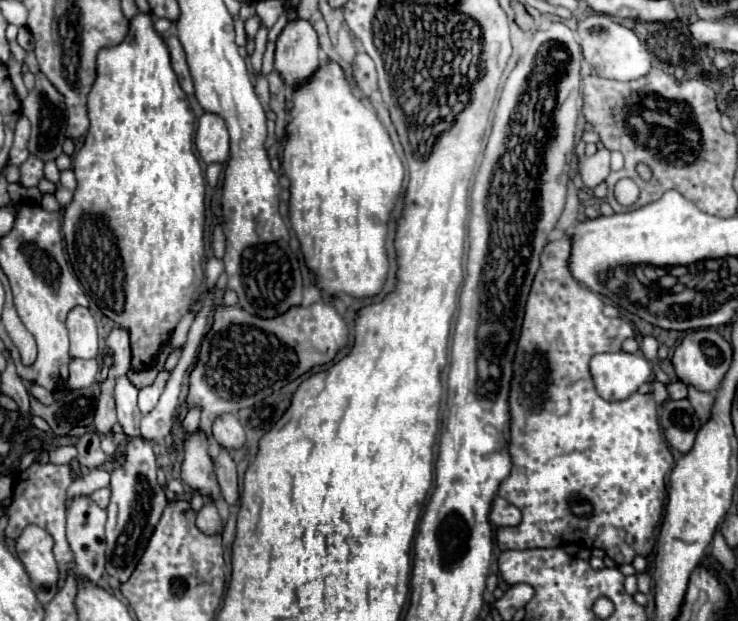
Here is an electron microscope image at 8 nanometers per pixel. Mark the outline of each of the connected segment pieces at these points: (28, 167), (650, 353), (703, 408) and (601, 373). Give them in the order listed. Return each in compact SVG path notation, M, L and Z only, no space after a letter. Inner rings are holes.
M28 158L22 166L20 166L20 184L24 188L30 188L30 186L38 186L40 178L42 178L42 162L38 158Z
M646 336L646 338L642 340L640 348L642 348L642 352L644 352L644 356L646 356L648 360L656 362L656 358L658 358L658 340L656 340L656 338Z
M688 386L688 400L692 402L692 408L696 410L696 416L702 422L708 422L708 418L712 414L712 406L714 406L714 394L700 392L700 390Z
M596 354L590 360L590 372L598 394L608 400L630 398L644 382L648 382L652 368L642 354Z

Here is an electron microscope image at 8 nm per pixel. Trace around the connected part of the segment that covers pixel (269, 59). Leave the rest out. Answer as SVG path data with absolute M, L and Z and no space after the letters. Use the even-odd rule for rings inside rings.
M268 44L262 56L262 72L270 74L274 70L274 44Z

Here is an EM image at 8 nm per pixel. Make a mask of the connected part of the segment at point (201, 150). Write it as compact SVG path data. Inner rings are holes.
M204 112L197 121L196 150L206 164L226 162L230 154L230 136L222 116Z

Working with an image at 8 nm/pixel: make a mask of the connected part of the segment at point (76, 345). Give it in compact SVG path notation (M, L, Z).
M74 306L68 314L70 354L72 358L96 358L98 356L98 330L96 320L86 306Z

